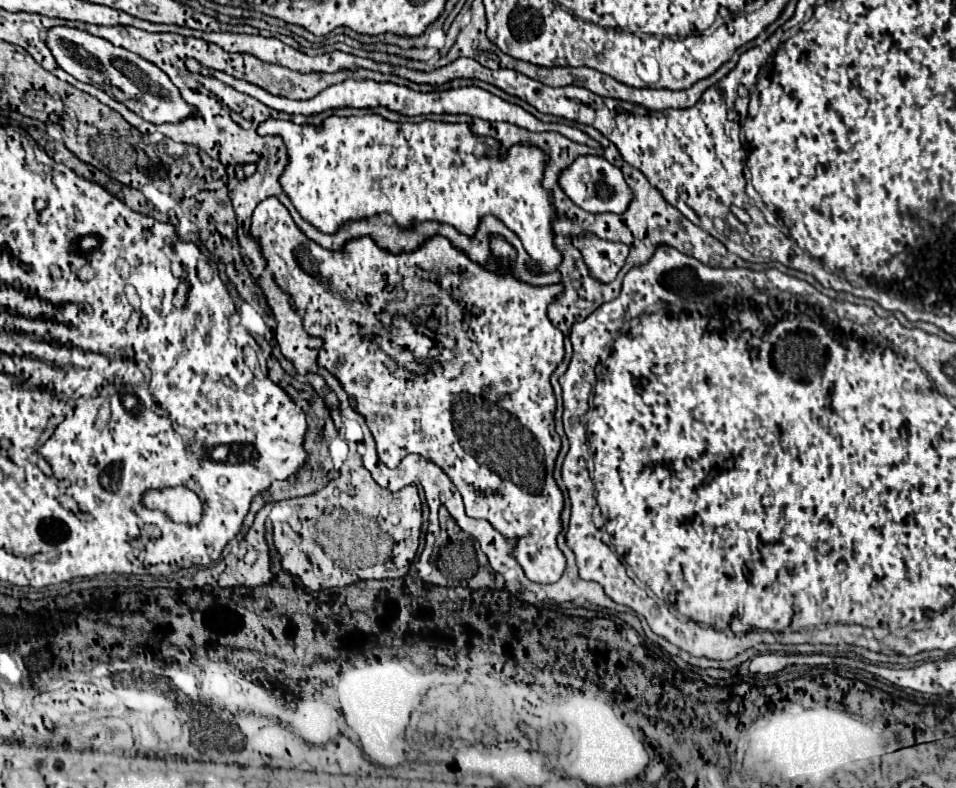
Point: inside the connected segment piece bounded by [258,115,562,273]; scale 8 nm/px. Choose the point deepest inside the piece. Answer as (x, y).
(355, 167)

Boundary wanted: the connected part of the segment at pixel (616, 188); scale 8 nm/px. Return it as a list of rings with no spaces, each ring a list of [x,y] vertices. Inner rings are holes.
[[[580,155],[572,161],[572,165],[568,165],[558,179],[558,185],[562,187],[562,191],[570,197],[570,201],[578,207],[582,207],[584,211],[590,213],[624,213],[624,209],[628,207],[628,201],[632,199],[632,191],[628,189],[622,171],[618,167],[614,167],[612,163],[608,163],[604,157],[598,155]]]

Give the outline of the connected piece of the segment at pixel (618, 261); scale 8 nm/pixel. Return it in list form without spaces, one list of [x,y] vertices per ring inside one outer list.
[[[592,235],[576,239],[574,245],[582,251],[592,277],[598,281],[612,281],[628,257],[628,245],[604,241]]]

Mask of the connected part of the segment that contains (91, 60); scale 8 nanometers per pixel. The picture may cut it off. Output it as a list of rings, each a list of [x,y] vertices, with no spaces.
[[[52,27],[48,29],[46,43],[56,59],[56,63],[76,77],[82,83],[90,83],[102,91],[106,91],[110,97],[126,105],[132,113],[142,117],[148,123],[162,125],[162,123],[178,123],[188,119],[190,115],[196,117],[196,107],[188,105],[178,87],[168,79],[168,75],[156,67],[154,63],[142,59],[136,53],[130,53],[128,49],[114,47],[112,43],[92,37],[90,33],[84,33],[80,29],[70,27]]]

